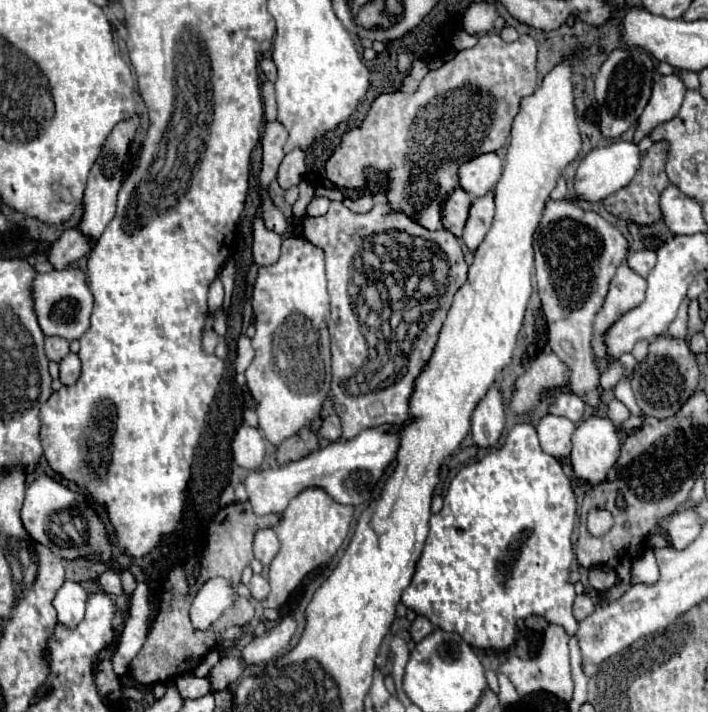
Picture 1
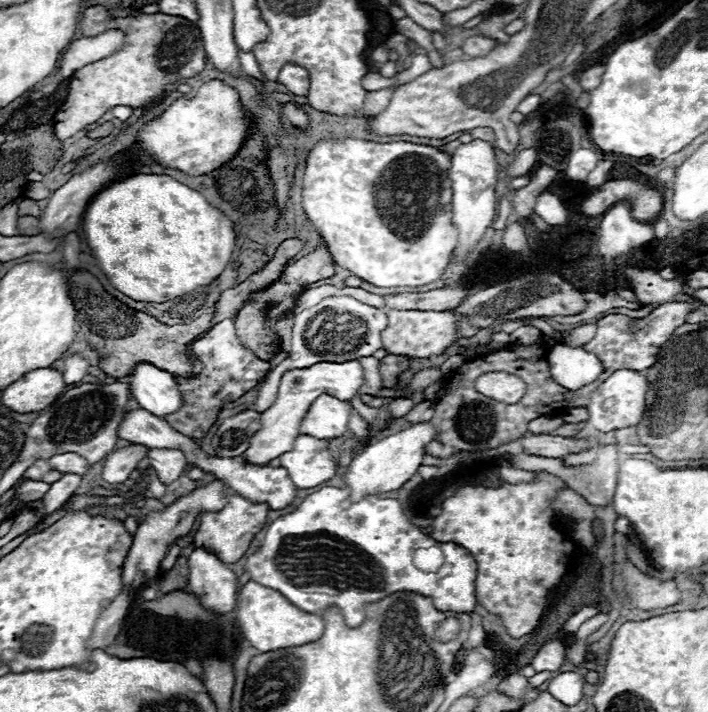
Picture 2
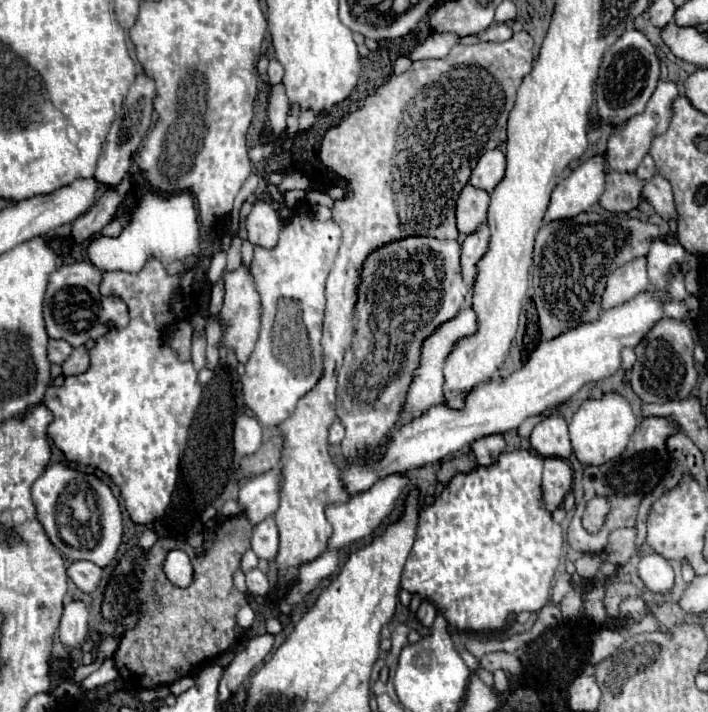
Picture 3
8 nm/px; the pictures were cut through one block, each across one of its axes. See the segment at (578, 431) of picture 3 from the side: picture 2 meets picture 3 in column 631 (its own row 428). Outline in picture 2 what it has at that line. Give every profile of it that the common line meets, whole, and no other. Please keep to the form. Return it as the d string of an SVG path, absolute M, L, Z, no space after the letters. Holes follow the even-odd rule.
M420 422L366 446L364 452L360 452L352 460L352 464L346 468L346 474L344 474L346 486L352 488L352 500L358 500L366 494L382 494L382 492L398 490L402 484L406 484L422 466L426 446L432 440L436 440L436 434L438 432L436 428L432 428L430 422Z

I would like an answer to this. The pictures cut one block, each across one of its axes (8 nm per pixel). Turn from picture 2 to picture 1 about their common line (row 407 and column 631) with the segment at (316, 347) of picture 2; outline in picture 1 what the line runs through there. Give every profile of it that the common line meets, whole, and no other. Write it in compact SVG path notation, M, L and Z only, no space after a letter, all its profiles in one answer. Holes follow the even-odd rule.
M640 250L640 252L632 252L628 256L628 266L642 278L648 276L648 272L654 268L654 264L656 264L656 252L652 252L652 250Z

